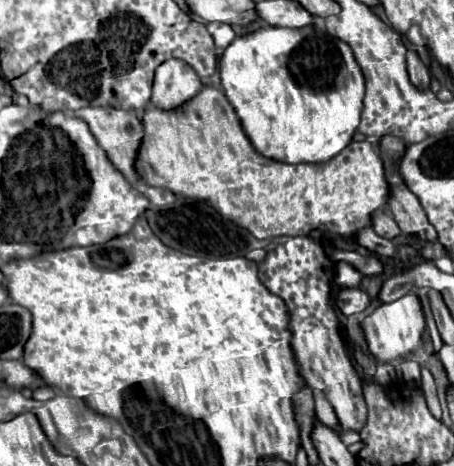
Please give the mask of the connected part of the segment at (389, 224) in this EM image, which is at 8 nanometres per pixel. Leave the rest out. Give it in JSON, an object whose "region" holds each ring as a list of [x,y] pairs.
{"region":[[[385,210],[373,212],[373,230],[375,230],[379,236],[387,238],[387,240],[393,240],[393,238],[401,236],[401,230],[399,230],[395,218],[393,218],[389,212],[385,212]]]}

